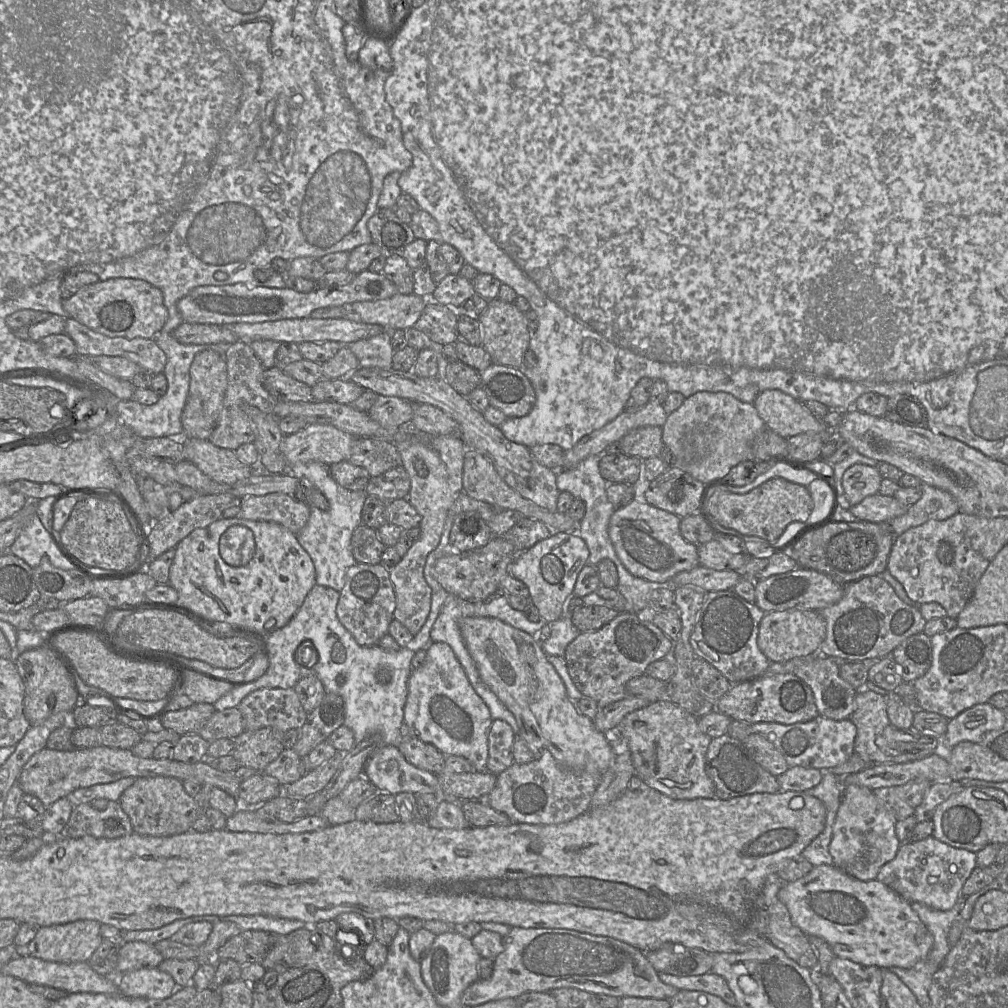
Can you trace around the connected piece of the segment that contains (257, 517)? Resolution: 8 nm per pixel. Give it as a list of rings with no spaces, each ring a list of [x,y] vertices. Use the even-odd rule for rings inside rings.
[[[284,493],[241,498],[240,512],[236,517],[254,521],[270,521],[297,534],[308,522],[310,506]]]

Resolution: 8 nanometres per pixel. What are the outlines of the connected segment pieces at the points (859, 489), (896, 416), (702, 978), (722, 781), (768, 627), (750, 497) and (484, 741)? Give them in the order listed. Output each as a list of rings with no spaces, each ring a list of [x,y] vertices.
[[[854,464],[843,474],[843,503],[854,506],[867,496],[877,494],[882,476],[876,467],[866,464]]]
[[[897,394],[887,398],[883,417],[899,424],[927,428],[927,413],[917,398],[908,394]]]
[[[708,972],[697,976],[675,976],[659,973],[660,980],[678,990],[702,991],[720,997],[731,1006],[737,1006],[737,1001],[730,990],[727,981],[720,975]]]
[[[728,734],[711,739],[706,753],[705,771],[714,782],[715,797],[722,800],[781,790],[778,779],[754,760],[744,743]]]
[[[787,609],[764,614],[759,624],[757,645],[770,662],[786,662],[794,658],[817,655],[826,638],[826,622],[819,611]]]
[[[772,478],[745,494],[717,488],[710,496],[707,508],[721,531],[733,529],[743,535],[756,536],[775,544],[792,522],[808,522],[813,500],[807,487],[784,478]]]
[[[431,642],[427,646],[424,664],[412,670],[408,679],[404,723],[407,724],[411,734],[422,742],[434,746],[445,756],[466,758],[473,765],[475,772],[483,772],[487,769],[488,733],[492,721],[489,708],[473,689],[452,648],[444,642]]]

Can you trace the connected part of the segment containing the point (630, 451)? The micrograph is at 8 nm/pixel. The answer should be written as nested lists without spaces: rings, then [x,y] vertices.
[[[645,426],[627,433],[621,440],[622,453],[642,460],[660,456],[664,447],[662,428]]]

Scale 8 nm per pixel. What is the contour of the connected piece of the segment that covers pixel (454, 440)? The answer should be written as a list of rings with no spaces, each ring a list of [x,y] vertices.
[[[448,435],[431,436],[429,442],[418,437],[399,438],[395,444],[400,453],[400,464],[410,478],[408,500],[421,516],[421,532],[400,562],[390,570],[396,596],[394,618],[415,636],[427,620],[431,608],[432,590],[424,578],[424,566],[427,556],[440,542],[449,509],[463,492],[463,462],[467,447],[461,437]]]

